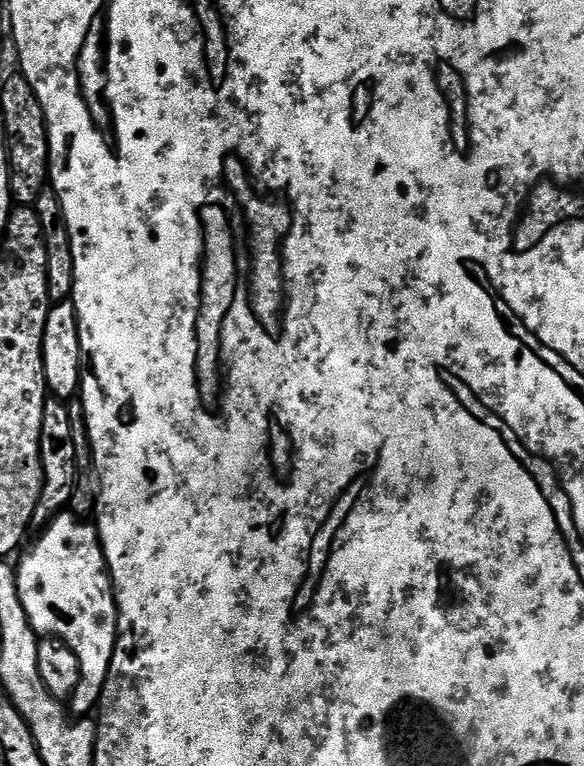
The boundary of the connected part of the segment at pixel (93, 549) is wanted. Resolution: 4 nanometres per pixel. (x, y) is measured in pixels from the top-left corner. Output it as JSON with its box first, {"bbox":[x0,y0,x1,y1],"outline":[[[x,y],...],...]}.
{"bbox":[15,510,116,718],"outline":[[[65,510],[59,516],[53,518],[51,522],[43,529],[44,532],[36,540],[36,545],[25,551],[19,557],[20,564],[15,565],[16,581],[18,582],[18,598],[22,602],[22,606],[26,610],[26,614],[30,618],[30,626],[37,630],[43,630],[45,633],[57,636],[60,640],[64,640],[69,646],[70,650],[74,650],[74,654],[78,654],[78,666],[82,666],[82,678],[78,682],[78,686],[74,690],[74,694],[70,698],[70,712],[73,717],[84,718],[89,715],[88,712],[97,707],[100,702],[100,695],[106,686],[106,674],[110,670],[110,658],[114,654],[114,646],[116,645],[116,594],[112,591],[112,578],[108,574],[108,563],[104,557],[104,547],[100,545],[100,534],[96,530],[95,523],[89,522],[87,519],[81,518],[71,511]]]}

